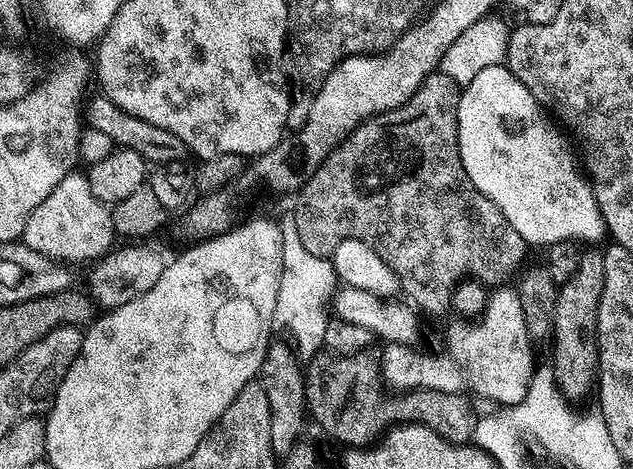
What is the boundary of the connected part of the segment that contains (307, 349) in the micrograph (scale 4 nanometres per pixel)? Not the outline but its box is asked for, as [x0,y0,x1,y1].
[273,212,339,360]

